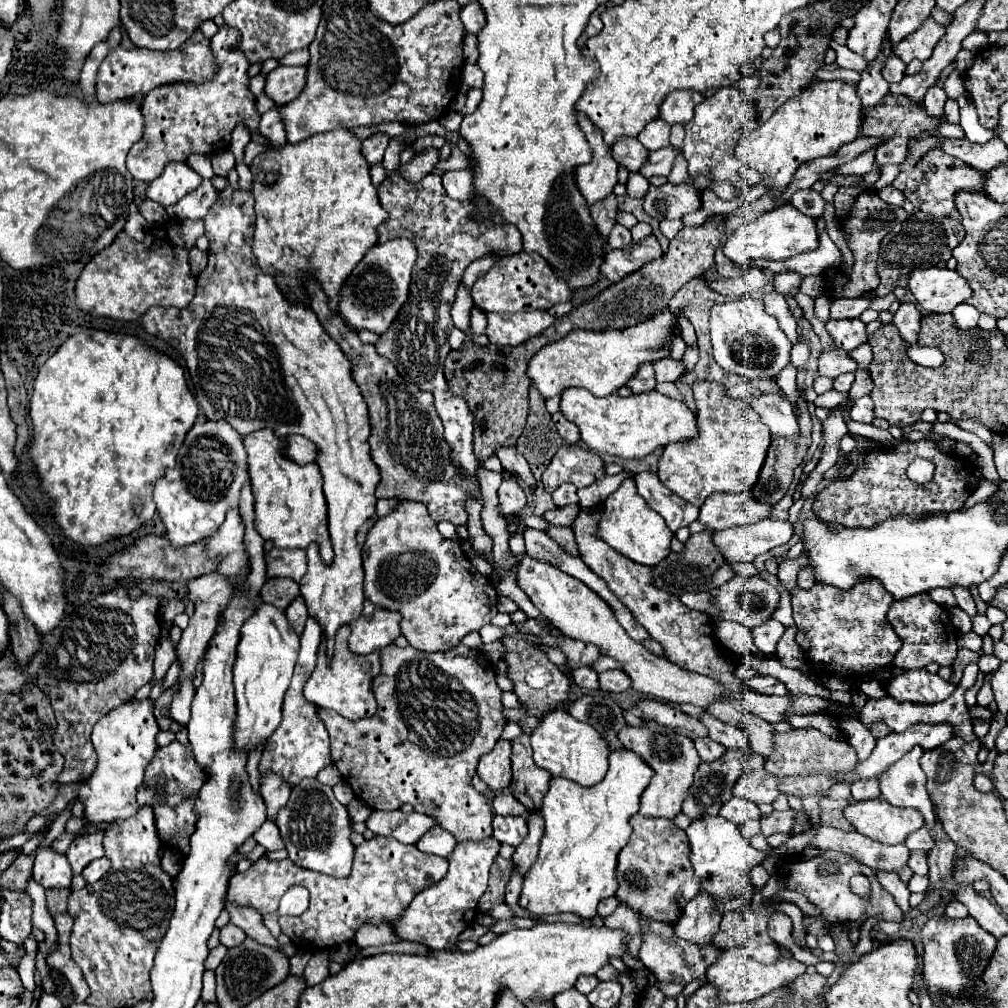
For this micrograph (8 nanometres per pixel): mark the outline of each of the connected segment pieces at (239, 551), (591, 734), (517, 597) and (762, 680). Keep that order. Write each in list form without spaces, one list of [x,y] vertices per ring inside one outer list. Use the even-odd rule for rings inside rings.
[[[238,508],[230,510],[226,514],[226,520],[222,522],[222,526],[208,538],[208,556],[220,556],[224,554],[224,560],[218,566],[218,572],[238,572],[238,568],[242,568],[242,564],[246,564],[246,550],[244,550],[244,524],[242,518],[238,514]]]
[[[554,708],[540,718],[530,734],[530,744],[534,750],[534,762],[540,768],[546,768],[552,776],[564,776],[582,786],[592,786],[600,782],[608,770],[610,750],[606,740],[590,724],[576,720],[564,708]]]
[[[516,568],[506,572],[506,574],[502,574],[502,582],[496,586],[496,590],[498,590],[498,594],[504,594],[504,596],[512,598],[518,604],[518,608],[526,612],[526,616],[532,616],[532,618],[540,618],[542,616],[534,608],[534,604],[528,600],[528,596],[518,588],[518,584],[516,584]]]
[[[754,676],[748,684],[748,688],[754,688],[758,692],[766,692],[766,694],[776,694],[776,696],[784,696],[788,692],[786,684],[780,682],[774,676]]]

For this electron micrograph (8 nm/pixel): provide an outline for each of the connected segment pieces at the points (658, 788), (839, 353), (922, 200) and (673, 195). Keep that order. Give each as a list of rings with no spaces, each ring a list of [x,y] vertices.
[[[646,722],[642,728],[624,728],[618,734],[620,742],[638,752],[644,754],[644,760],[654,768],[654,778],[652,784],[642,792],[640,800],[640,814],[642,816],[652,816],[652,818],[670,818],[674,820],[682,812],[682,802],[688,796],[688,790],[694,780],[694,772],[700,766],[700,756],[694,750],[694,742],[662,724]]]
[[[826,348],[822,350],[820,358],[818,358],[818,372],[820,376],[828,376],[828,378],[836,378],[842,372],[854,372],[858,368],[858,362],[844,352],[842,348]]]
[[[932,148],[918,160],[914,170],[910,172],[906,180],[904,196],[924,214],[932,214],[940,218],[940,216],[950,216],[956,210],[954,198],[960,190],[984,194],[984,184],[986,184],[986,172],[972,168],[970,164],[964,164],[962,160],[946,154],[942,148]]]
[[[664,184],[660,188],[650,186],[648,194],[644,196],[644,210],[656,218],[682,218],[688,212],[700,208],[698,190],[690,184]]]

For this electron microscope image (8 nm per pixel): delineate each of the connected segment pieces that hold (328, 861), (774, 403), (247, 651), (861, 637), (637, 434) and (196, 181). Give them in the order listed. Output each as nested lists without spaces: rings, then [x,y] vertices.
[[[302,780],[298,788],[292,788],[290,804],[278,812],[276,824],[294,864],[332,878],[350,876],[354,864],[354,844],[350,842],[352,822],[348,808],[336,800],[330,786],[324,786],[318,780]]]
[[[762,394],[744,400],[760,414],[760,420],[768,424],[774,438],[782,436],[786,440],[800,440],[800,426],[792,412],[792,404],[786,396]]]
[[[260,602],[254,614],[242,624],[240,630],[240,642],[236,648],[236,662],[234,662],[234,688],[236,688],[236,702],[238,702],[238,724],[236,724],[236,748],[252,750],[260,742],[266,742],[274,728],[282,720],[282,698],[284,692],[290,686],[292,672],[298,660],[298,648],[300,648],[300,636],[292,628],[292,624],[286,618],[286,612],[282,608],[276,608],[272,604]]]
[[[858,576],[852,590],[840,590],[816,582],[810,590],[800,586],[792,588],[790,596],[794,622],[798,626],[796,642],[814,664],[836,666],[824,670],[828,676],[850,678],[867,675],[878,666],[890,666],[896,652],[902,648],[902,640],[886,618],[894,596],[870,576]]]
[[[570,388],[560,396],[546,400],[546,410],[550,414],[560,412],[578,426],[582,442],[596,454],[610,454],[622,458],[644,458],[654,452],[658,446],[666,446],[670,442],[678,442],[682,438],[694,438],[698,434],[696,418],[690,408],[674,398],[668,398],[656,390],[632,394],[622,398],[618,394],[610,394],[606,398],[598,398],[584,388]]]
[[[170,162],[162,174],[150,182],[146,196],[162,206],[176,204],[180,198],[190,194],[202,184],[202,176],[194,172],[186,162]]]

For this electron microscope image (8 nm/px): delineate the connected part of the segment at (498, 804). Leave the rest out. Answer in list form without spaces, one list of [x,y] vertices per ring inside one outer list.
[[[502,792],[498,794],[494,800],[492,800],[492,808],[494,808],[494,814],[524,814],[526,808],[510,794],[510,792]]]

